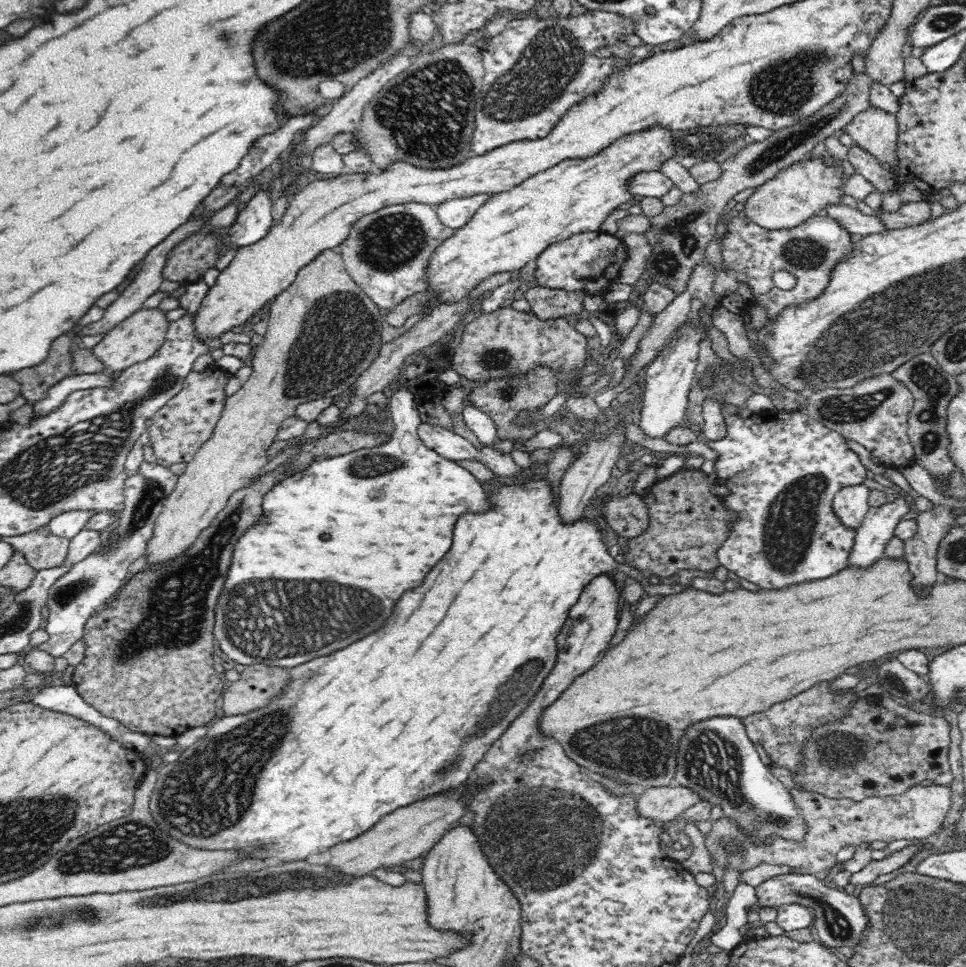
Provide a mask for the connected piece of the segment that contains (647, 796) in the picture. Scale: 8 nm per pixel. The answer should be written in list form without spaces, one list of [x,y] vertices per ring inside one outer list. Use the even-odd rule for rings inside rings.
[[[670,784],[666,786],[642,788],[636,798],[640,815],[662,822],[674,820],[688,808],[703,802],[702,797],[694,789]]]

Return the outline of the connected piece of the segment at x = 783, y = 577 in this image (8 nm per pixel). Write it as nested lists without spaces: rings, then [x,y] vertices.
[[[764,410],[764,412],[752,413],[748,418],[742,418],[739,415],[727,415],[724,422],[726,423],[726,434],[724,438],[715,441],[704,441],[712,450],[718,452],[718,458],[714,461],[714,470],[717,476],[717,484],[728,489],[728,495],[721,495],[723,507],[737,514],[737,519],[732,521],[731,533],[728,540],[717,550],[719,564],[731,570],[739,578],[744,578],[748,582],[753,582],[762,588],[784,588],[794,582],[804,582],[804,580],[818,580],[818,578],[828,578],[842,568],[848,566],[848,558],[852,552],[852,546],[856,542],[856,529],[846,527],[840,517],[834,514],[833,498],[846,485],[861,485],[866,477],[866,467],[860,463],[858,455],[846,445],[845,437],[839,432],[824,426],[806,412]]]

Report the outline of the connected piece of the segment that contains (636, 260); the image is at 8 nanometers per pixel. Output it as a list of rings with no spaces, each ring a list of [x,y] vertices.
[[[643,233],[626,234],[624,243],[627,248],[627,257],[624,265],[620,268],[620,274],[616,278],[616,284],[636,287],[646,272],[647,260],[651,257],[651,246],[648,238]]]

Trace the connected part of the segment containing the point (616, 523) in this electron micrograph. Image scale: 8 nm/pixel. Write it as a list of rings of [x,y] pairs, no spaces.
[[[632,492],[601,502],[602,516],[618,537],[632,539],[648,528],[648,505],[641,495]]]

